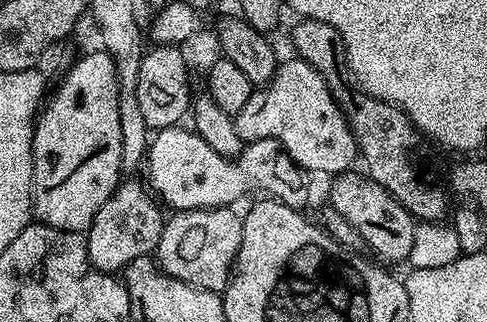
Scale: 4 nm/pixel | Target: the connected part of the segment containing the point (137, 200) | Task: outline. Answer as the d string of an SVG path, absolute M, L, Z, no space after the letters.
M138 178L127 179L130 180L127 184L126 181L119 183L108 202L100 206L96 218L85 233L88 258L92 266L96 266L102 272L121 273L137 256L150 256L160 242L164 223L163 209L148 191L147 185L143 181L142 185L134 179Z

